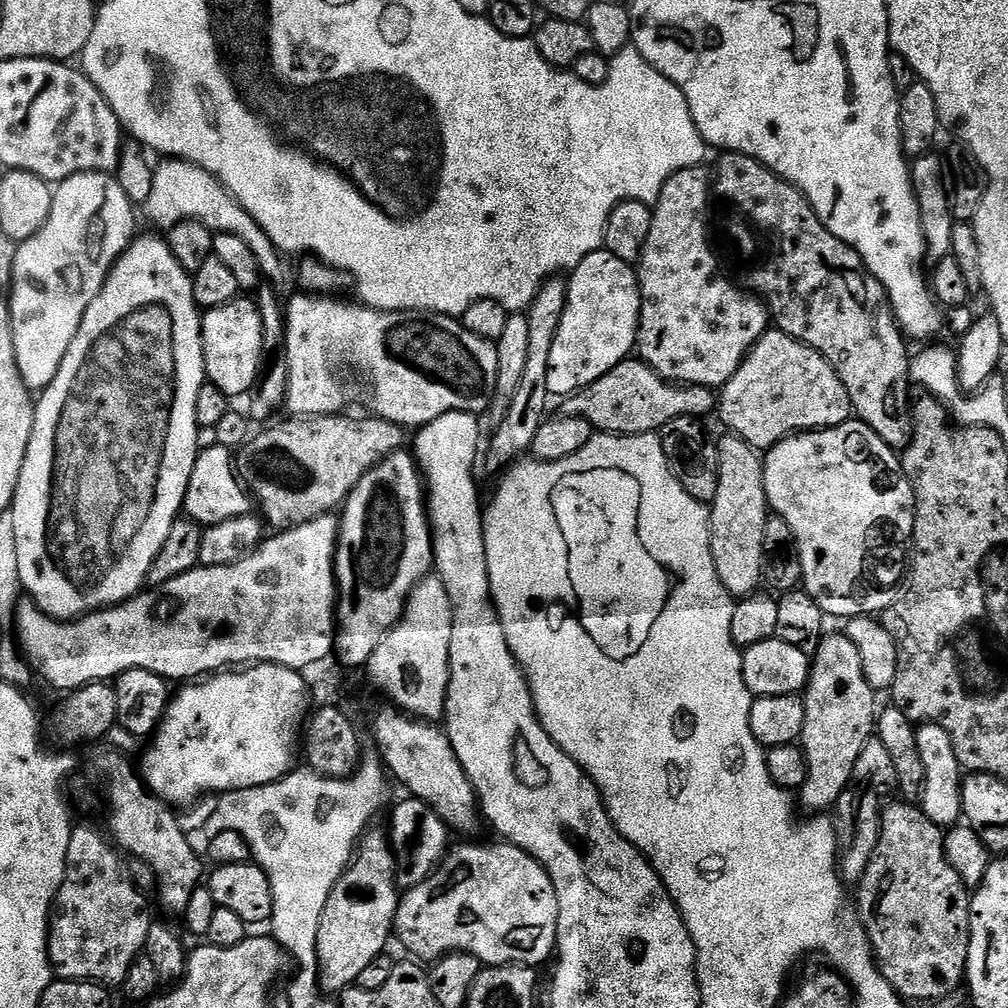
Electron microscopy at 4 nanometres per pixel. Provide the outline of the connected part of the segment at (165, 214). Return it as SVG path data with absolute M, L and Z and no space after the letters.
M164 158L154 168L154 187L150 190L150 198L142 206L142 212L148 215L148 220L156 228L167 230L183 220L197 220L213 233L225 232L234 234L234 238L242 238L250 250L254 250L254 258L258 258L260 270L266 284L275 290L281 298L291 298L297 295L298 280L294 268L287 264L280 249L270 242L266 230L250 218L250 214L222 186L218 178L214 178L202 166L194 166L185 160Z

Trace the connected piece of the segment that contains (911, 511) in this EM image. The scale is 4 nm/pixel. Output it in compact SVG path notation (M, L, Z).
M855 418L848 420L845 424L839 424L833 428L818 428L810 432L798 432L791 436L785 436L782 442L775 444L773 448L767 449L763 457L764 462L764 489L768 499L768 507L775 515L786 518L790 522L790 530L794 530L794 538L798 546L798 554L802 562L803 591L818 602L818 606L824 611L825 617L844 616L870 616L883 613L884 609L890 607L896 600L902 588L902 581L910 568L910 549L912 547L912 535L914 534L914 518L916 517L916 499L912 493L912 487L908 479L904 477L904 465L901 457L870 426L866 426Z

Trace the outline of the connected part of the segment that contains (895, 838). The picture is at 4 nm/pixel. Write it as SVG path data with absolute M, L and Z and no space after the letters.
M899 802L900 804L889 803L880 815L880 837L878 846L874 846L874 854L866 866L864 876L858 881L860 897L854 900L855 907L858 909L859 919L868 932L868 937L872 943L872 954L876 958L876 965L880 967L881 974L890 982L890 986L903 1000L915 1002L915 1000L944 1000L951 992L961 991L962 985L966 980L968 970L968 951L970 950L970 906L972 898L970 889L958 878L958 870L950 866L946 858L944 849L945 829L939 828L930 818L926 818L923 808L912 802Z

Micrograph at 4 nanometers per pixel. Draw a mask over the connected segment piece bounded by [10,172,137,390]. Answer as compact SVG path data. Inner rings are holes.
M83 172L55 185L48 221L44 223L42 230L38 230L38 234L34 234L17 247L20 249L17 250L16 257L12 260L12 300L10 299L12 333L14 334L14 354L18 358L18 370L22 374L22 382L26 382L28 388L43 390L50 386L50 382L54 382L54 374L58 374L58 366L62 366L62 358L66 358L66 350L70 350L70 342L74 342L74 334L78 334L78 326L82 326L82 318L86 314L90 302L94 302L94 298L102 290L104 279L112 271L112 265L128 249L134 239L137 229L135 230L136 216L132 212L135 212L134 206L128 201L126 194L122 194L122 186L118 186L115 175L103 172Z

